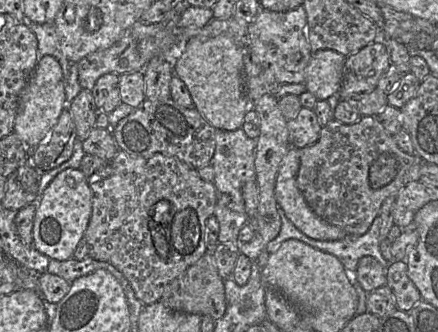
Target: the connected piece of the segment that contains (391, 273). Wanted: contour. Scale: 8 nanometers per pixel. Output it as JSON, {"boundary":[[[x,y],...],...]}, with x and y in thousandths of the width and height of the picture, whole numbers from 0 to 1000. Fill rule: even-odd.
{"boundary":[[[920,786],[893,792],[881,825],[881,861],[893,873],[904,922],[916,937],[938,934],[957,907],[963,907],[961,886],[929,825],[929,795]]]}

